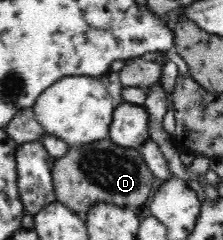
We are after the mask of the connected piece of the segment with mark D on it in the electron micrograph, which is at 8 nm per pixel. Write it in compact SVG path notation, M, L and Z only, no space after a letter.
M110 138L68 149L62 159L54 161L51 176L57 201L81 216L97 203L112 203L141 211L155 181L155 175L146 166L139 149L119 147Z

